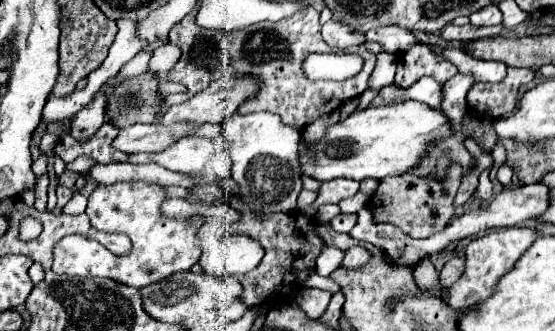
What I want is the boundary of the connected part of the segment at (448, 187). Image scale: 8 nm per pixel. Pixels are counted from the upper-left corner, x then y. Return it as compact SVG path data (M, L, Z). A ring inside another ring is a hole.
M452 162L448 166L448 172L444 178L436 178L432 174L428 176L416 176L416 174L404 174L404 176L392 176L380 180L376 192L370 196L368 208L372 208L372 216L378 220L378 224L396 224L400 230L414 238L426 238L436 232L440 232L454 216L454 196L460 188L462 180L462 166L458 162Z

